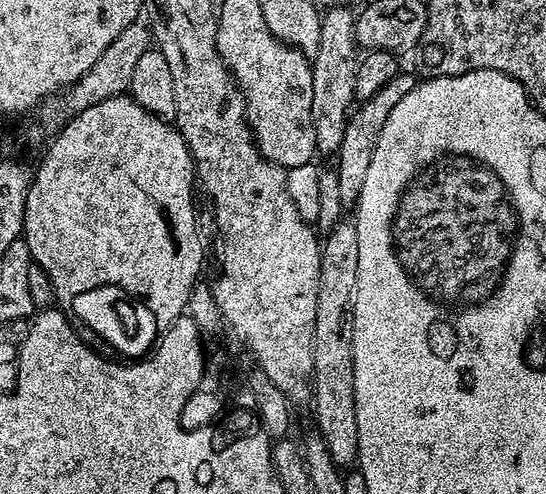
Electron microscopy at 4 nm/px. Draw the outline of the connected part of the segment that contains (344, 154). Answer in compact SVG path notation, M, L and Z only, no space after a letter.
M399 71L395 75L395 79L391 79L391 83L387 83L387 87L379 87L379 91L375 91L375 95L360 102L350 112L349 122L343 131L343 143L339 143L335 154L335 160L337 160L335 168L339 179L339 199L342 206L356 206L359 195L363 191L363 179L367 179L367 167L371 163L375 143L383 131L383 123L387 123L387 115L391 115L391 111L395 111L395 106L399 104L399 99L403 99L403 95L407 95L419 84L418 78L412 72L409 73Z

